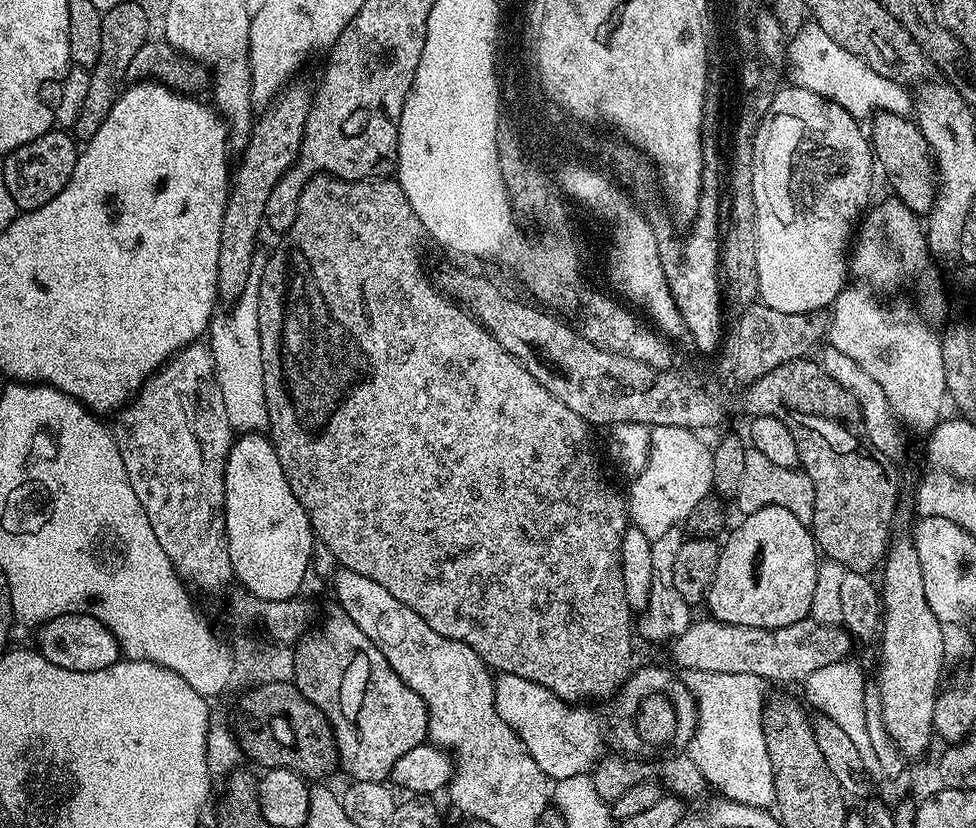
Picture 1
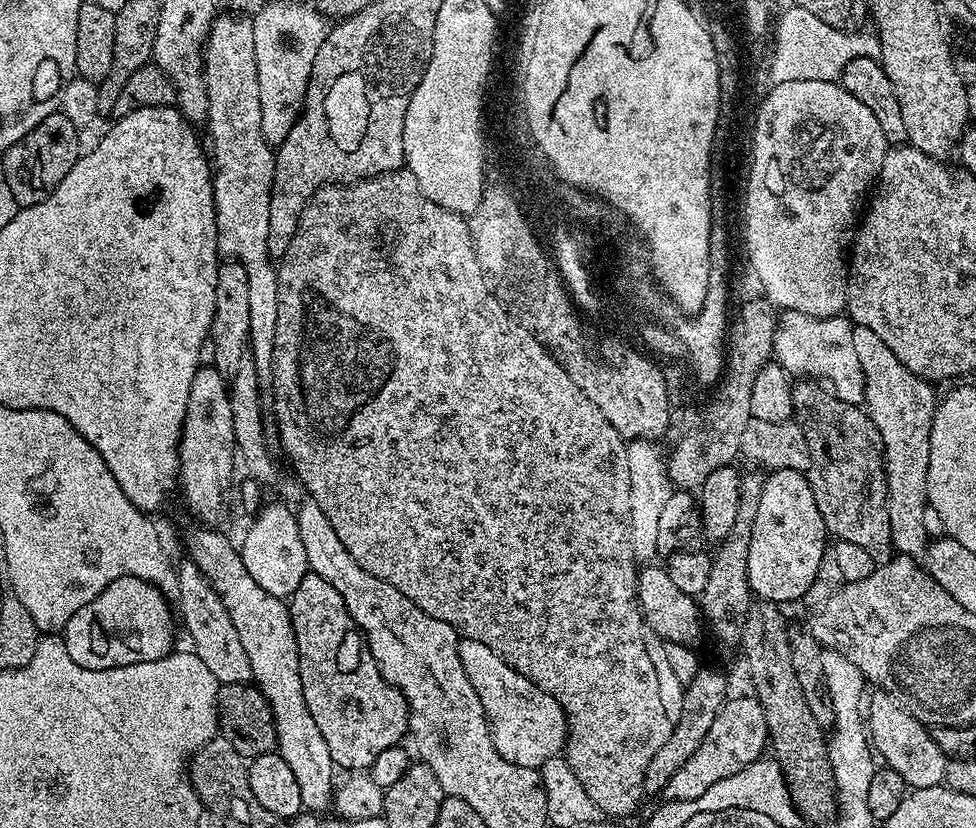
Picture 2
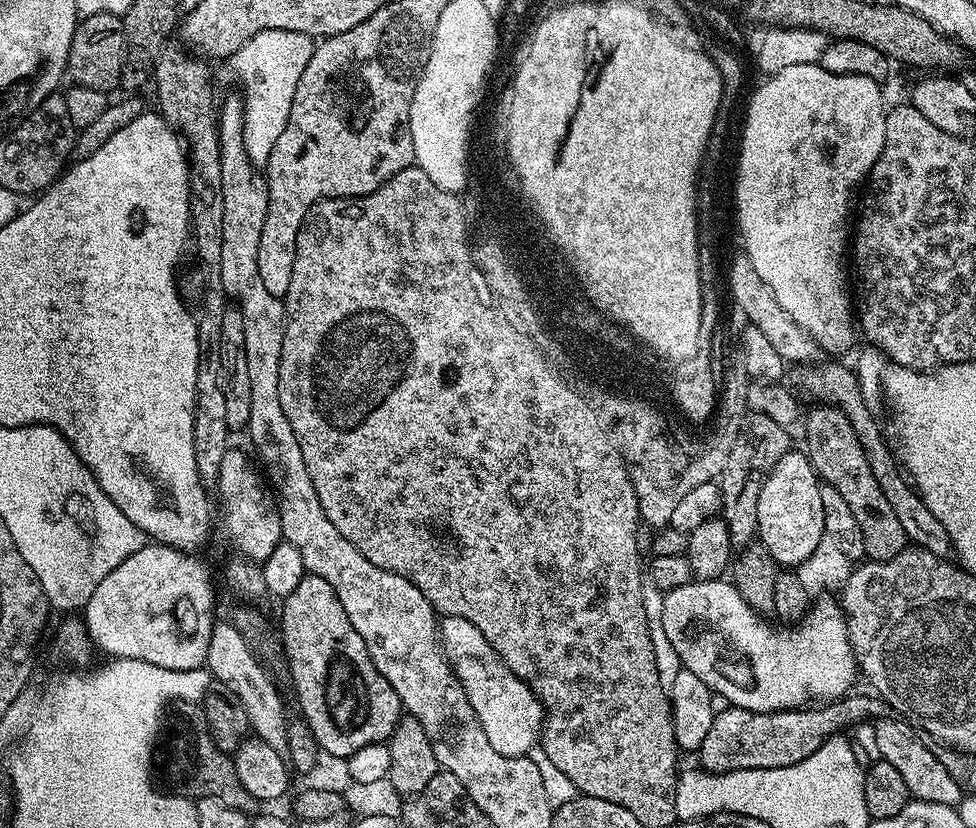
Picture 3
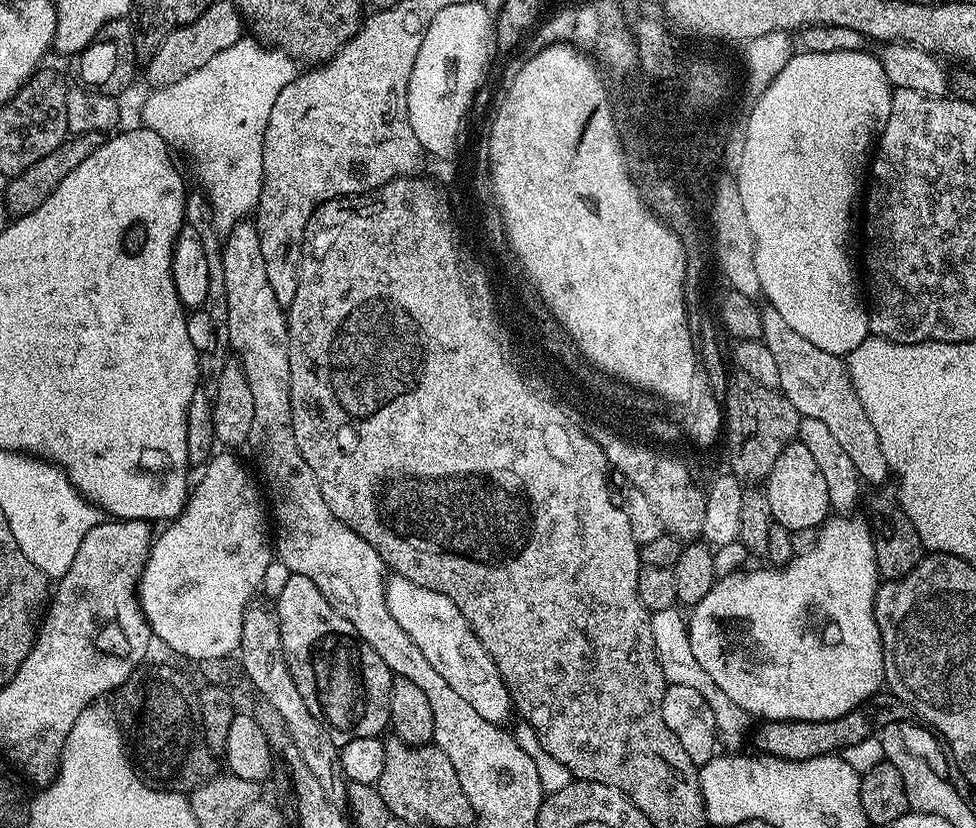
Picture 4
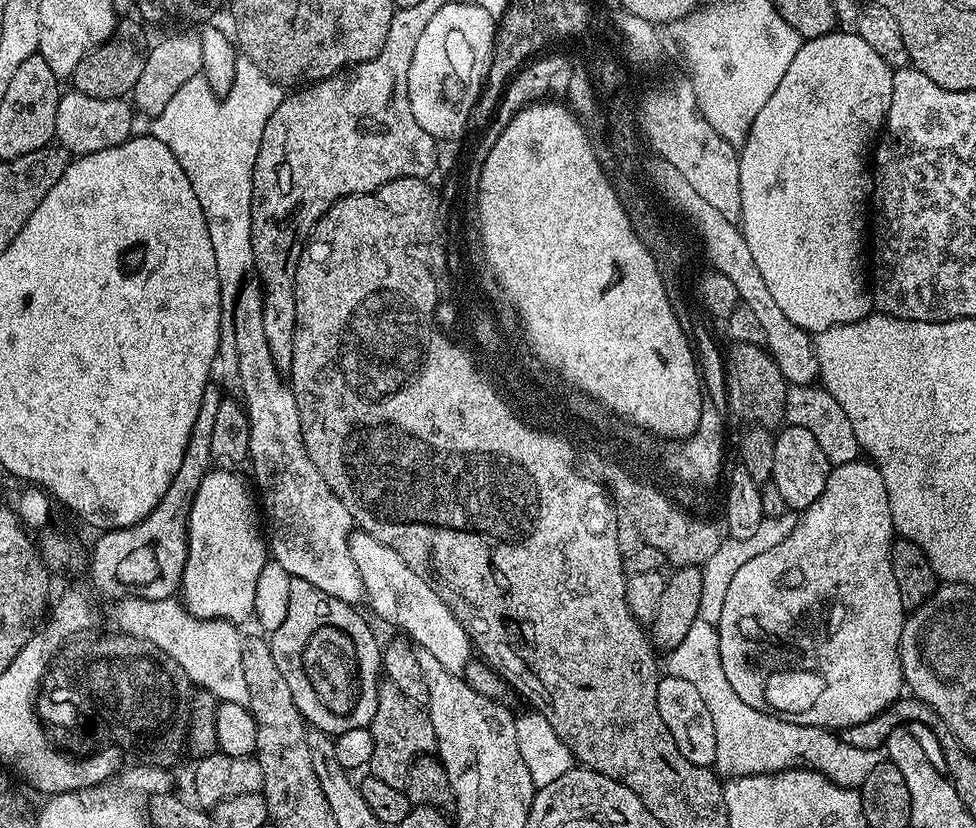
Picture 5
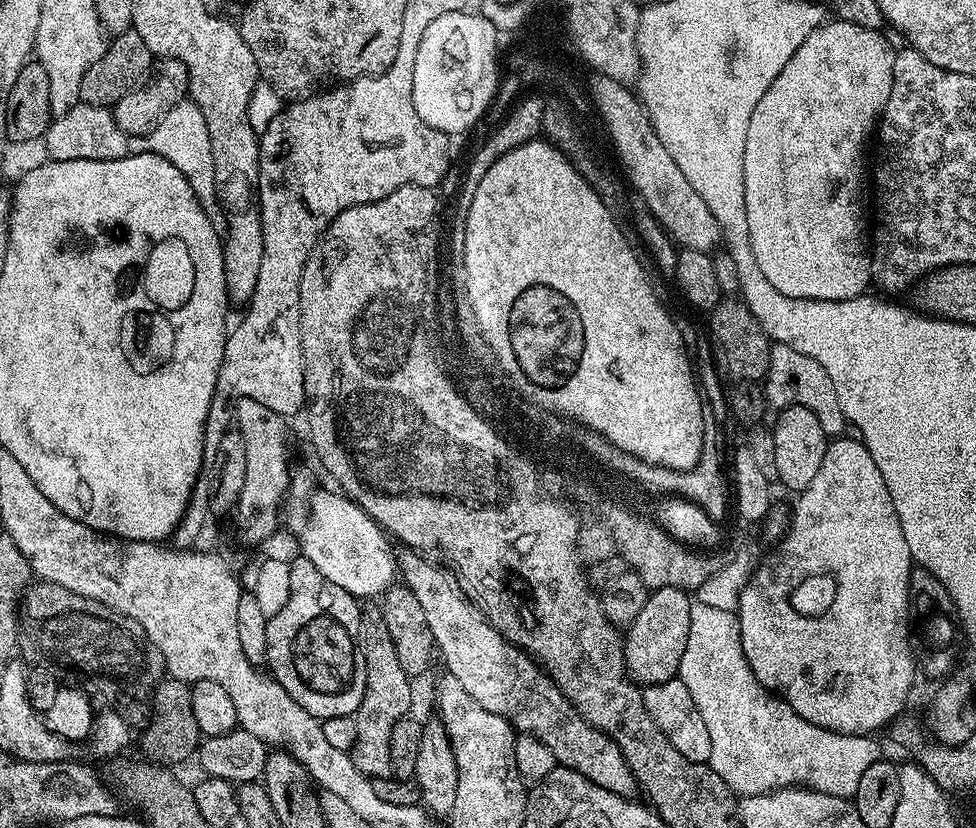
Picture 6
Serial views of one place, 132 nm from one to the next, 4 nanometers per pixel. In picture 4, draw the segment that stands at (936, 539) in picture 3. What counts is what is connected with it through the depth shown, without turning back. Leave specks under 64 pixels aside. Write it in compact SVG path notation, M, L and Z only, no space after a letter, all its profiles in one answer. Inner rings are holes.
M771 306L760 308L762 318L762 334L760 340L774 354L774 363L778 366L780 379L779 391L800 412L801 417L818 418L825 426L830 426L834 439L846 450L850 462L854 462L856 475L865 485L880 484L889 479L886 454L882 454L882 446L878 446L878 434L874 434L874 425L868 421L866 410L862 410L862 402L852 385L848 373L848 365L834 354L826 354L826 350L818 350L811 342L806 342L802 334L790 330L789 324Z

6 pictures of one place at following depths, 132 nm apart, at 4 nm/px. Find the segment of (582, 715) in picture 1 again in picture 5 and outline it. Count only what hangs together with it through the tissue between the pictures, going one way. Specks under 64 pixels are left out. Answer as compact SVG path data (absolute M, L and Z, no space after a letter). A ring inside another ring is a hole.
M356 530L353 531L351 540L348 541L354 566L358 566L358 574L362 574L362 586L366 597L366 604L369 604L382 619L396 628L401 628L403 635L417 649L434 654L446 670L457 674L463 673L474 656L474 645L469 640L466 630L454 618L450 606L430 590L390 546L382 546L378 538L370 538L370 534Z

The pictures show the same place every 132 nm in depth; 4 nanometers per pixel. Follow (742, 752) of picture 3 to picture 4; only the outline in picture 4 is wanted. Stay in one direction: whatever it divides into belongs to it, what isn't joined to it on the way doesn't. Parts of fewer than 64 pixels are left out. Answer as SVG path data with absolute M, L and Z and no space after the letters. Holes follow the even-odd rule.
M881 690L876 695L859 704L854 710L829 720L770 720L761 723L756 732L757 753L776 756L780 760L809 760L815 756L831 756L843 753L846 746L862 742L862 738L877 731L876 708L888 708L894 704L891 692Z

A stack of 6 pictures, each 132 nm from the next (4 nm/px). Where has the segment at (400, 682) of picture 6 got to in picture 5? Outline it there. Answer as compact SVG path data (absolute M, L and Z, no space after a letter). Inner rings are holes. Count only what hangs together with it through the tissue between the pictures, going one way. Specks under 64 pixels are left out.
M387 682L381 683L378 690L378 706L374 710L371 725L374 738L374 754L370 765L371 775L382 778L389 786L403 788L408 781L408 771L412 763L436 752L436 735L431 720L427 719L421 705L406 698L398 686Z

